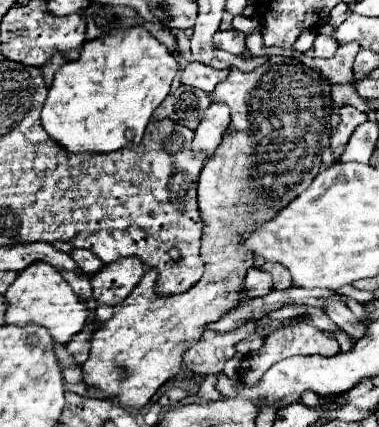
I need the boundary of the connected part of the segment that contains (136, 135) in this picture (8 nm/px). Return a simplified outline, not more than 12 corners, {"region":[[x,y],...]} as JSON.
{"region":[[144,27],[82,45],[42,127],[70,153],[140,143],[176,57]]}

